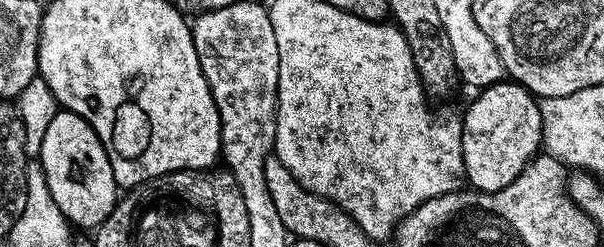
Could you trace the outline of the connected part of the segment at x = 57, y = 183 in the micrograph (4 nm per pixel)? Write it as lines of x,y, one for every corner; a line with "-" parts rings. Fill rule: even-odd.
59,109
52,116
52,124
48,124
48,132
44,132
40,161
48,188
55,196
74,194
72,222
75,227
97,228
112,213
120,197
120,187
112,172
110,156
102,147
98,133
80,115

